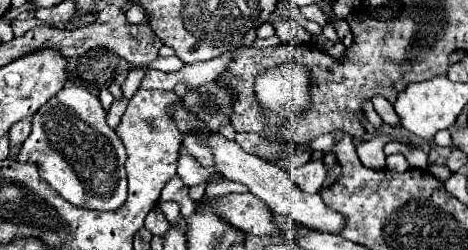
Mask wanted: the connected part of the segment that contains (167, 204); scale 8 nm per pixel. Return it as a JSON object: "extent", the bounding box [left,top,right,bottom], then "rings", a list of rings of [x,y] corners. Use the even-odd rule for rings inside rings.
{"extent":[159,201,188,234],"rings":[[[159,201],[159,207],[165,213],[165,217],[169,219],[169,223],[177,225],[186,234],[188,230],[187,223],[179,215],[179,203],[175,203],[175,201]]]}

